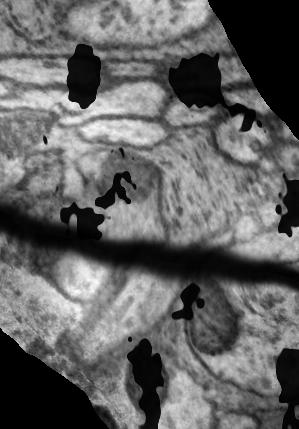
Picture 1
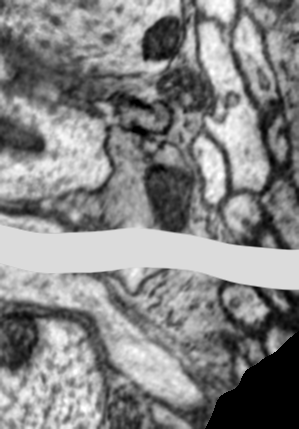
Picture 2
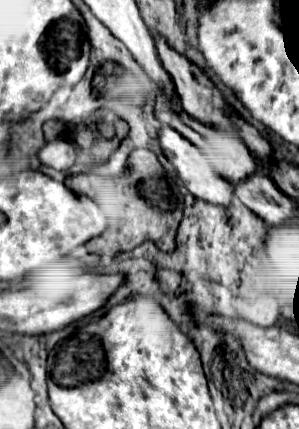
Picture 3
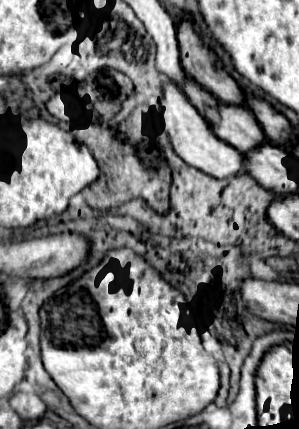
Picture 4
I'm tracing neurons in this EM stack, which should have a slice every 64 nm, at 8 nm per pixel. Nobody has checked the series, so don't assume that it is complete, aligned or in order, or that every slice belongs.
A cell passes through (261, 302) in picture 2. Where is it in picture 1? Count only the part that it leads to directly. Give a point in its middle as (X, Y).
(242, 138)

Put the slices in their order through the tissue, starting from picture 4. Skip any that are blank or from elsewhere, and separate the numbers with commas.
4, 3, 1, 2

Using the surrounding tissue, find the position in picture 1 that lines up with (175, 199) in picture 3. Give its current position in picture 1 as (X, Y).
(145, 170)

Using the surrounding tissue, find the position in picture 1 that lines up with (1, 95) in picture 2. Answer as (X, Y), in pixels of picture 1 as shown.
(10, 246)

